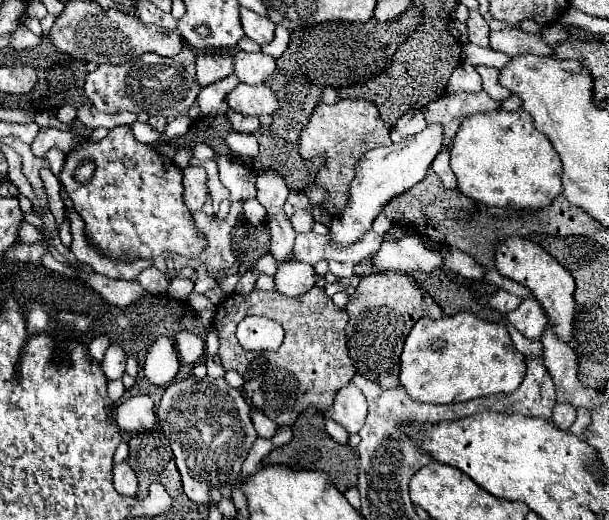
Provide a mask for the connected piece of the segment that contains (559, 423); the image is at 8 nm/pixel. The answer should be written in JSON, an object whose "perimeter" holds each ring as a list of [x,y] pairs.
{"perimeter":[[[556,405],[552,419],[554,419],[556,427],[568,431],[576,419],[576,409],[572,405]]]}

